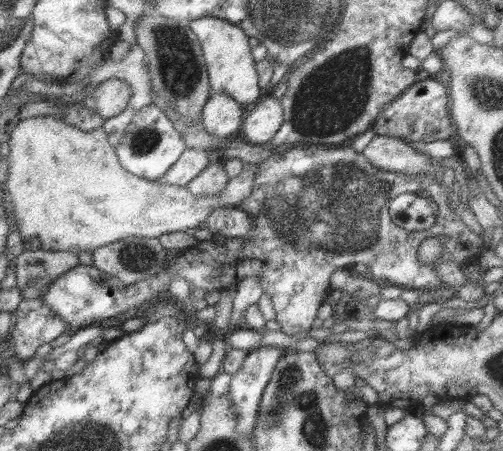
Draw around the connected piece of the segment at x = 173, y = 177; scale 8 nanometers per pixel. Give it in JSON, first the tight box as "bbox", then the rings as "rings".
{"bbox":[156,148,223,187],"rings":[[[189,148],[170,168],[170,171],[156,181],[187,187],[211,161],[220,162],[223,160],[215,154],[215,151]]]}

